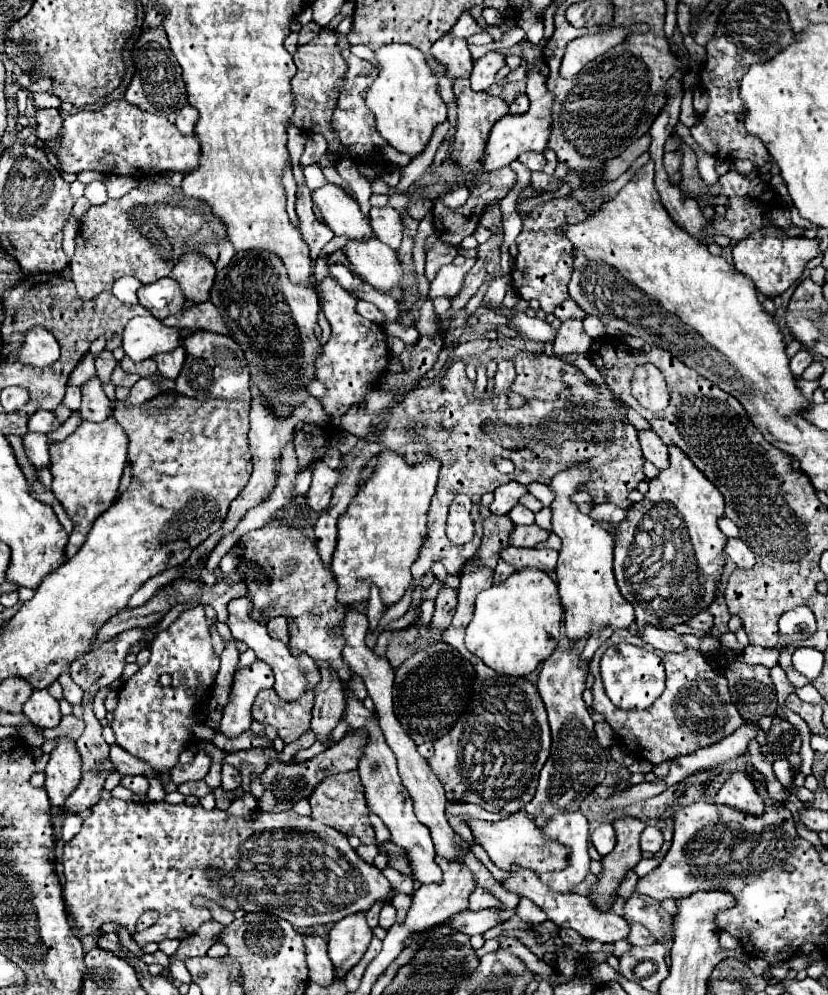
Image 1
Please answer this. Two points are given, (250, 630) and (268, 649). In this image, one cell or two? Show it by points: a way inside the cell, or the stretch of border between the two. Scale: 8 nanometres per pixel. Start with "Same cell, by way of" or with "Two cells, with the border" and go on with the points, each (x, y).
Same cell, by way of (258, 640)

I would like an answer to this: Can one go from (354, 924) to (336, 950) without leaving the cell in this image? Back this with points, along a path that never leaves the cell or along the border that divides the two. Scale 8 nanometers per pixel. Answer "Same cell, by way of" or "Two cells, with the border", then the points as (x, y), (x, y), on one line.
Same cell, by way of (346, 937)

